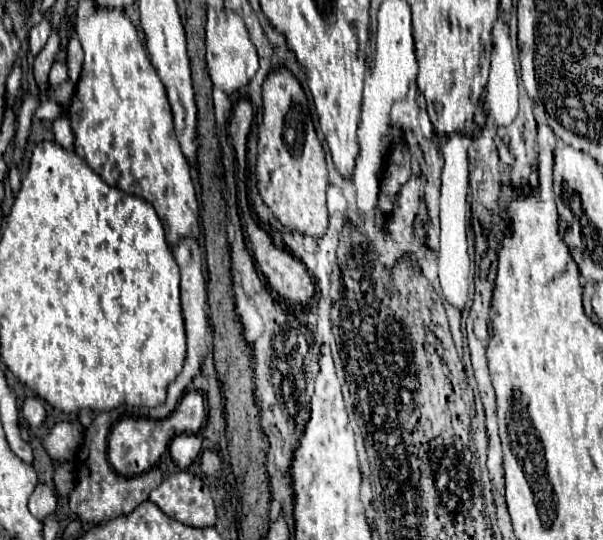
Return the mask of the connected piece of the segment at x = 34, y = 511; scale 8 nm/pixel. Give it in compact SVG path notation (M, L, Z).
M39 483L29 499L29 511L31 515L35 515L39 521L45 519L47 515L55 513L57 509L57 495L51 487L47 487L45 483Z

